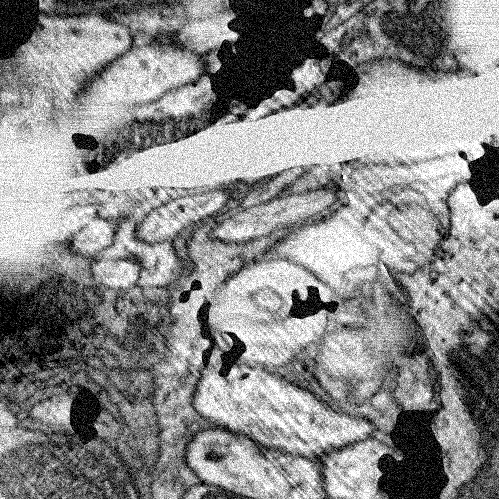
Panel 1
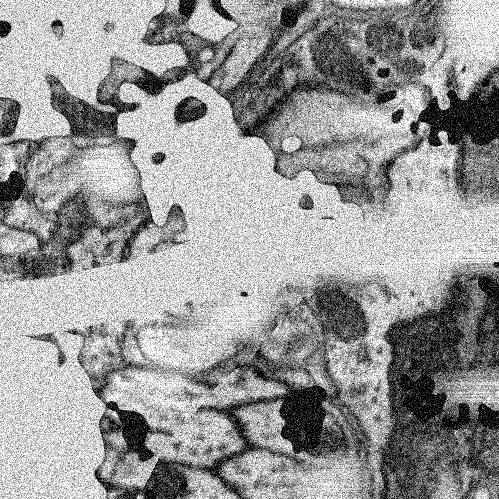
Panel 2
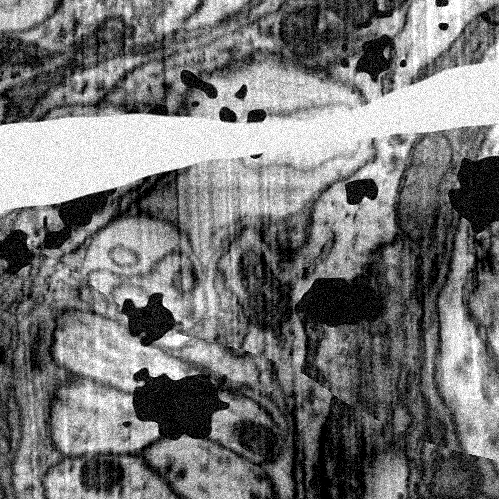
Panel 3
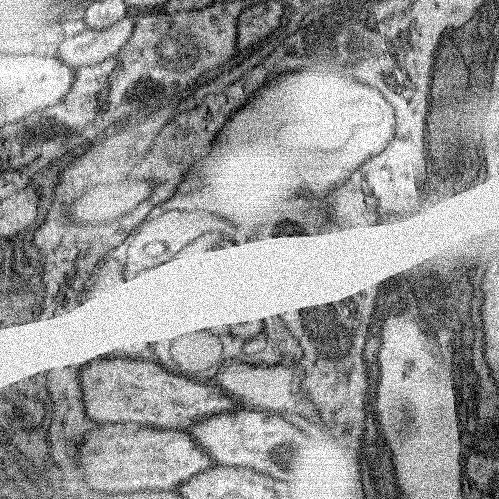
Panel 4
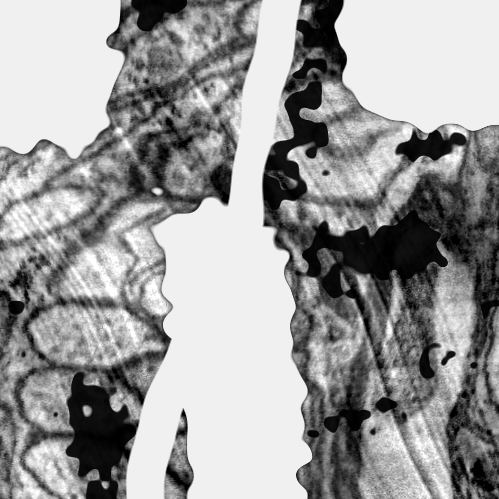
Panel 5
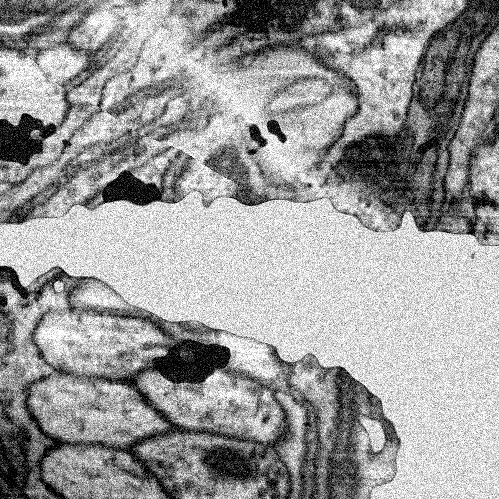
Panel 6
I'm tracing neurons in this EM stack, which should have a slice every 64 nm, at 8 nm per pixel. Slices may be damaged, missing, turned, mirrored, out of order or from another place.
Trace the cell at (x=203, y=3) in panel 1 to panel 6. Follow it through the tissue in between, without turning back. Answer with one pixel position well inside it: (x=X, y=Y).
(x=98, y=26)

